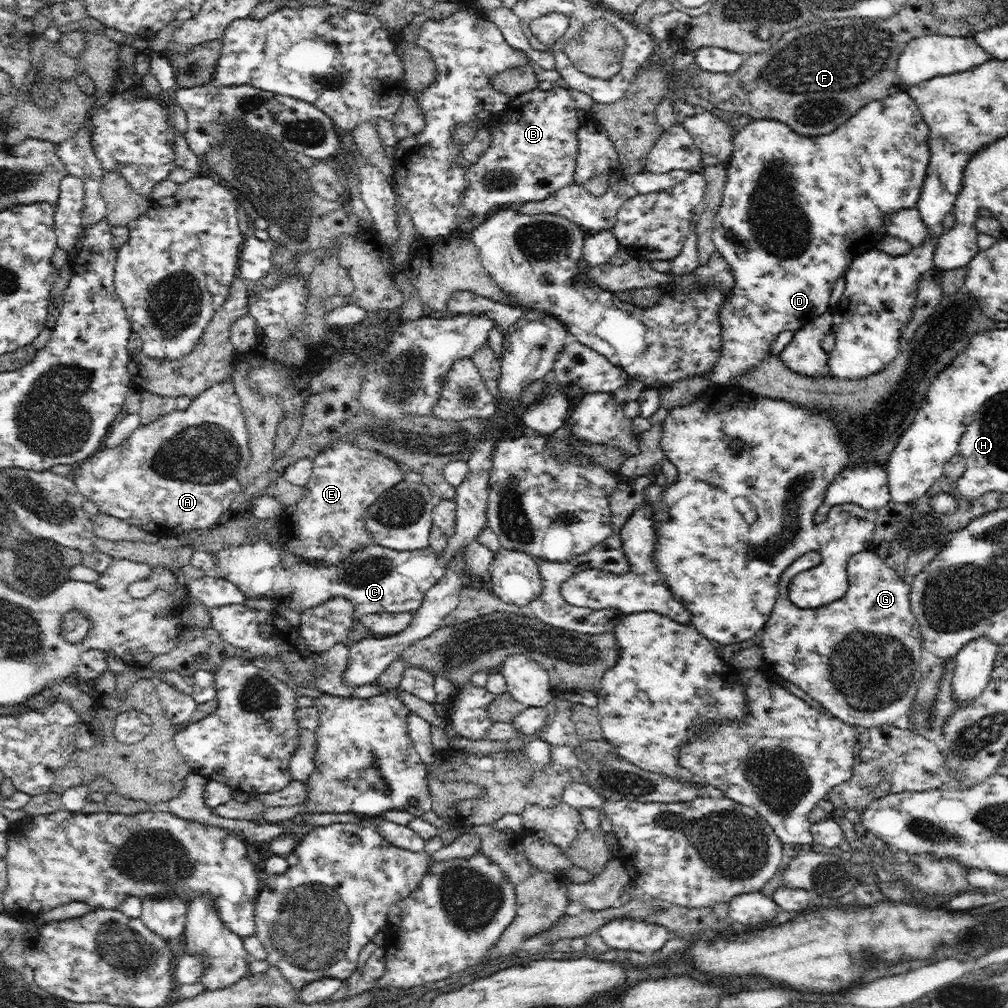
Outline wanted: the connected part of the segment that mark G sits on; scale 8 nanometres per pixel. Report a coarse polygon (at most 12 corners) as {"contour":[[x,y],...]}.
{"contour":[[876,553],[800,608],[782,573],[765,667],[864,728],[911,712],[923,679],[911,585]]}

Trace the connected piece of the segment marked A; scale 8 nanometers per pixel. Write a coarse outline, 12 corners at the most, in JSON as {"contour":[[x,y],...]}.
{"contour":[[232,381],[76,466],[78,491],[159,537],[241,493]]}

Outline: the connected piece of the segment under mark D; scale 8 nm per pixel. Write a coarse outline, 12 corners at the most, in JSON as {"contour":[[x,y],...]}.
{"contour":[[906,90],[831,134],[734,138],[711,239],[731,387],[914,208]]}

